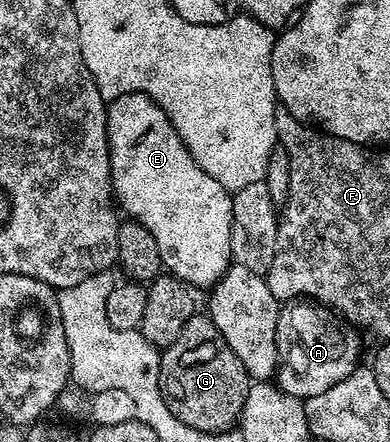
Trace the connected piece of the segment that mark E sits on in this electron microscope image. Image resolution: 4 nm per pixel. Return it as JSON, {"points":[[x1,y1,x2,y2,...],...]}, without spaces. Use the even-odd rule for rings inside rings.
{"points":[[124,94,114,98,105,115,113,192,120,209,155,236,162,267,168,273,194,288,211,288,233,262,230,191,195,164,167,112,147,95]]}

